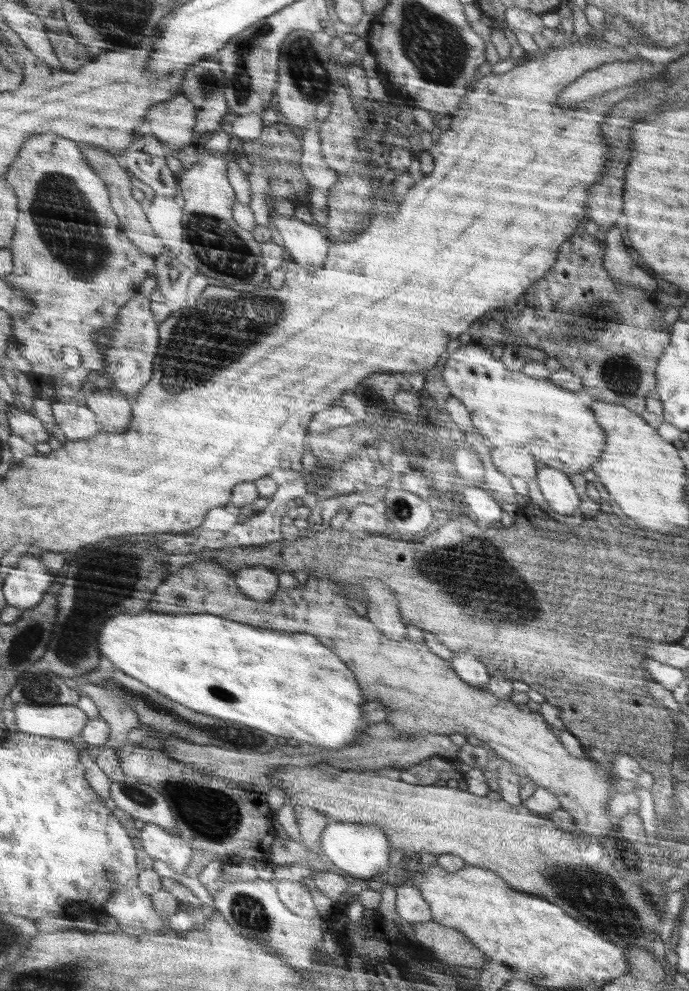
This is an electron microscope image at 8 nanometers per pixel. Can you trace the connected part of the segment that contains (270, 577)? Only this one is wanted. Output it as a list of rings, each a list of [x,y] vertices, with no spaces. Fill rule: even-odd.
[[[246,567],[237,573],[241,592],[253,602],[271,602],[279,590],[277,576],[266,567]]]

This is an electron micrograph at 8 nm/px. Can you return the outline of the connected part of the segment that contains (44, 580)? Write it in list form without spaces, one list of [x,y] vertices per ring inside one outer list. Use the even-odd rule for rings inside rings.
[[[26,556],[7,576],[4,591],[8,603],[23,609],[42,603],[50,586],[54,585],[54,578],[58,578],[56,574],[50,574],[40,558],[34,556]]]

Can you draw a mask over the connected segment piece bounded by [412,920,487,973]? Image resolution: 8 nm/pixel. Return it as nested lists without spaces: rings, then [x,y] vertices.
[[[434,920],[412,924],[417,942],[432,950],[433,954],[448,965],[466,966],[477,969],[478,973],[487,964],[482,950],[460,931],[444,926]]]

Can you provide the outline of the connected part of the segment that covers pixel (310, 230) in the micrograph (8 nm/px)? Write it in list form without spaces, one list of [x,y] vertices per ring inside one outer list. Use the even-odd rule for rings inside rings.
[[[270,212],[274,224],[282,236],[284,248],[292,262],[304,270],[320,270],[324,266],[330,248],[329,237],[316,224],[309,224],[295,216]]]

